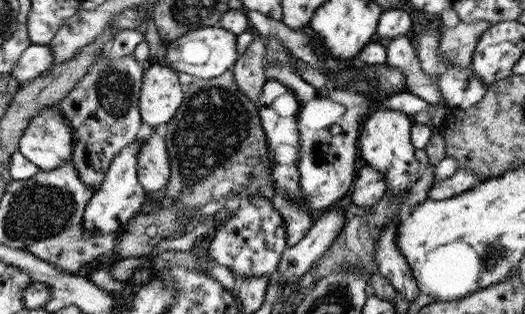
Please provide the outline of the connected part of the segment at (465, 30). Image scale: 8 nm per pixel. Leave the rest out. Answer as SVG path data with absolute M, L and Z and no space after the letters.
M488 20L460 22L454 28L445 28L441 34L439 56L447 58L455 68L471 66L472 55L480 35L492 25Z

